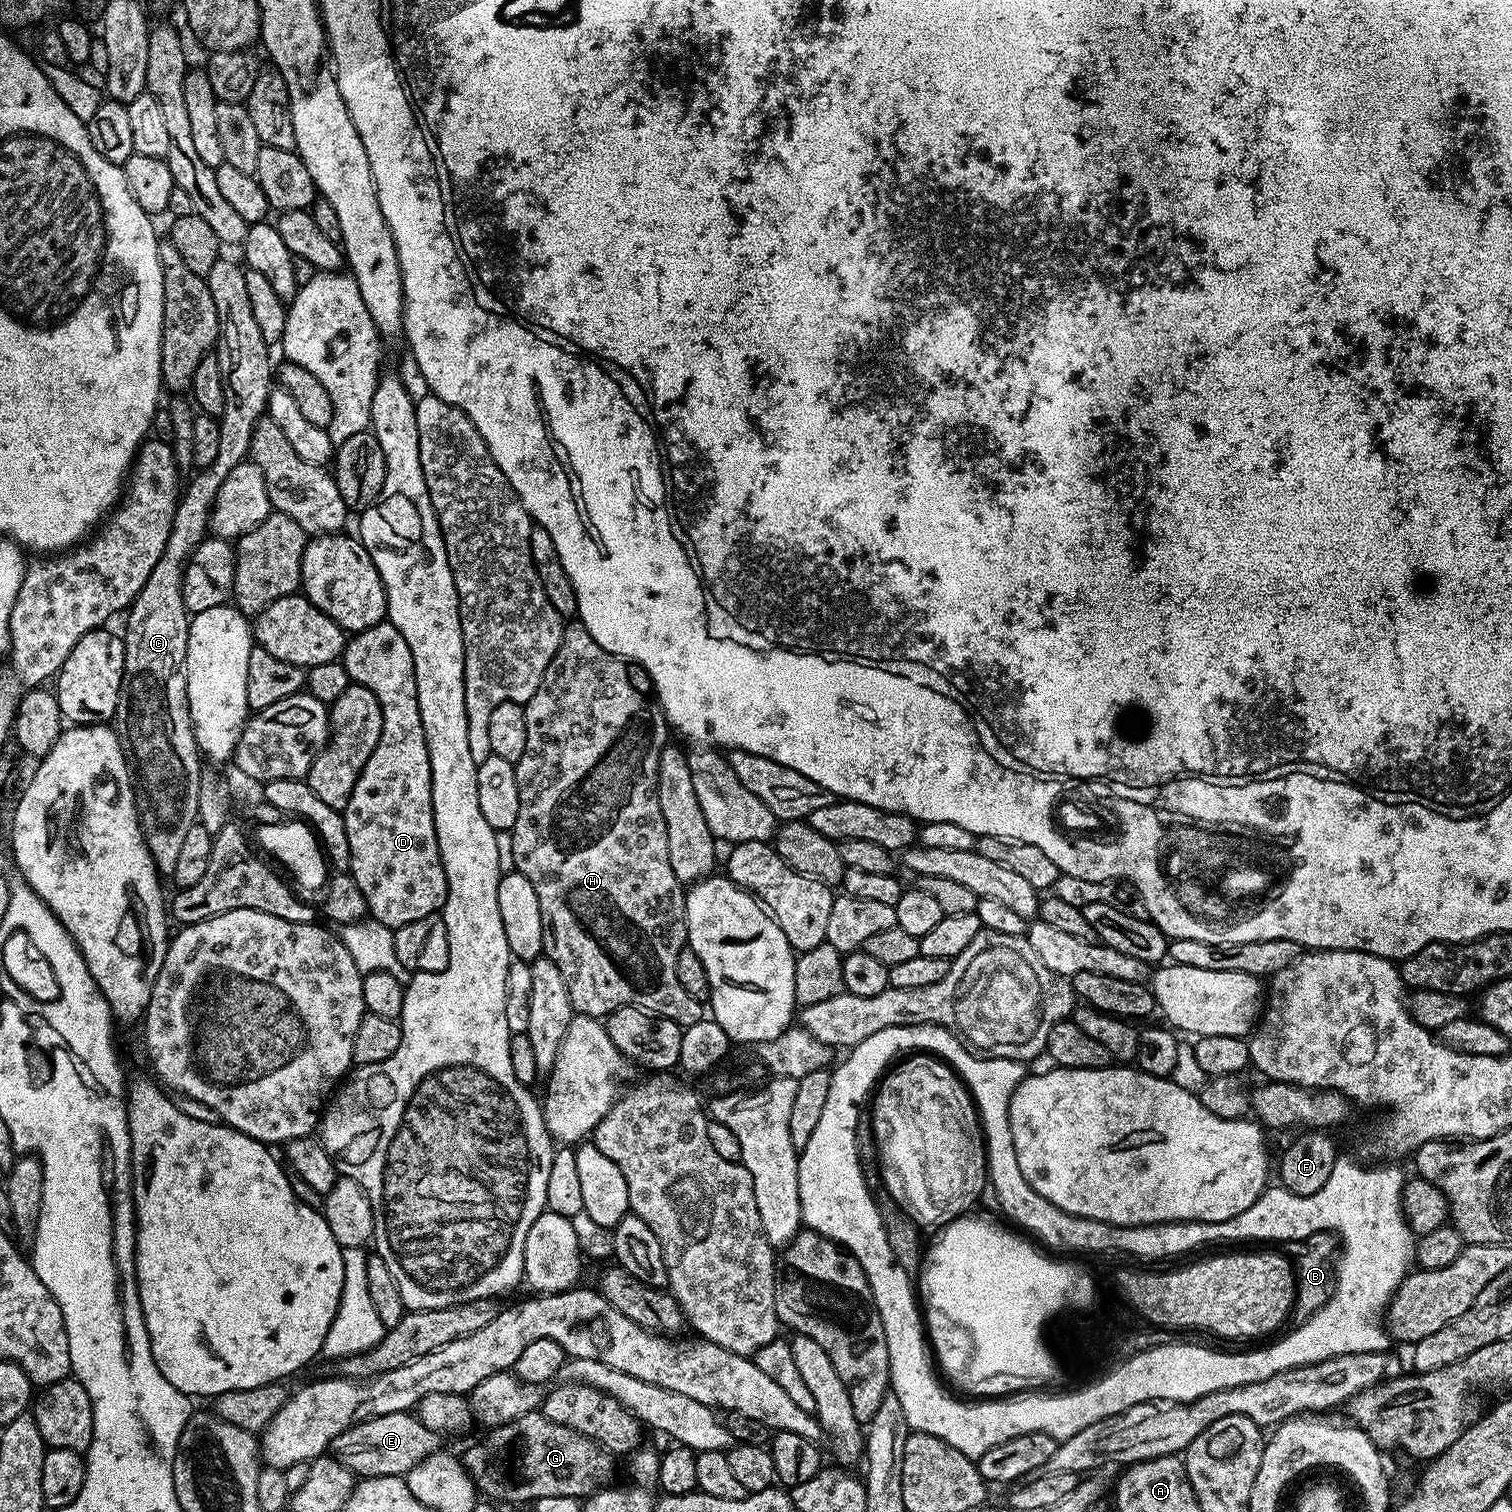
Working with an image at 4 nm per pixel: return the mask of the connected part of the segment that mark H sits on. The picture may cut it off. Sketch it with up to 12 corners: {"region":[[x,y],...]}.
{"region":[[565,623],[524,705],[516,863],[573,1013],[678,982],[670,725]]}

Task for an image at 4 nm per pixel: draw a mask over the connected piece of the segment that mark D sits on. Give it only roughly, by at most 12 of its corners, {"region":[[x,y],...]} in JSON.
{"region":[[391,622],[342,663],[384,715],[342,813],[368,916],[436,916],[448,883],[414,658]]}

